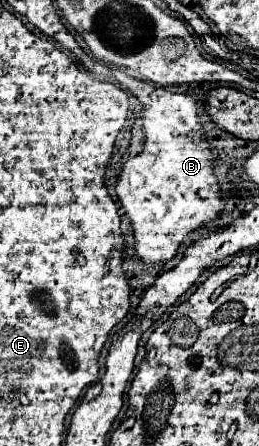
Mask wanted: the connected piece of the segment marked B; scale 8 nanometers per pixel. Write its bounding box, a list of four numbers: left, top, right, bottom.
[116,82,224,264]

